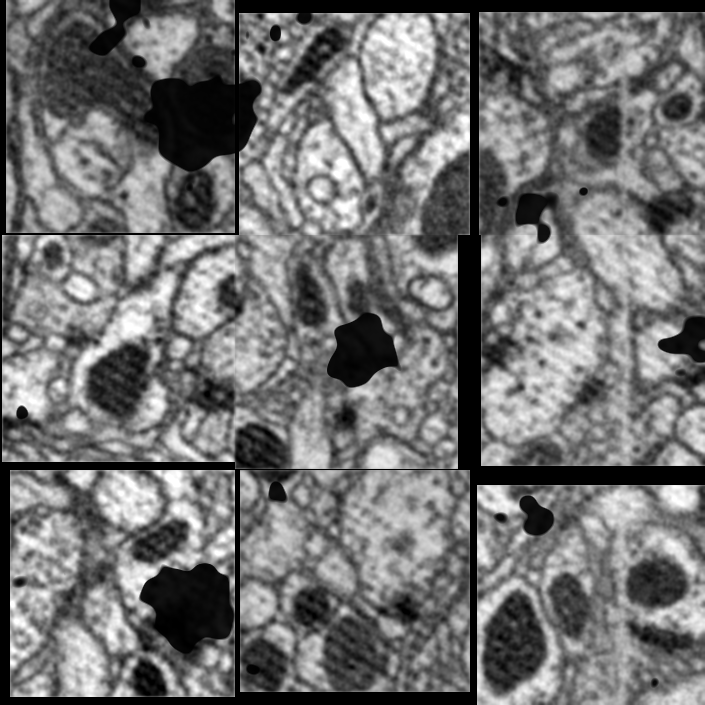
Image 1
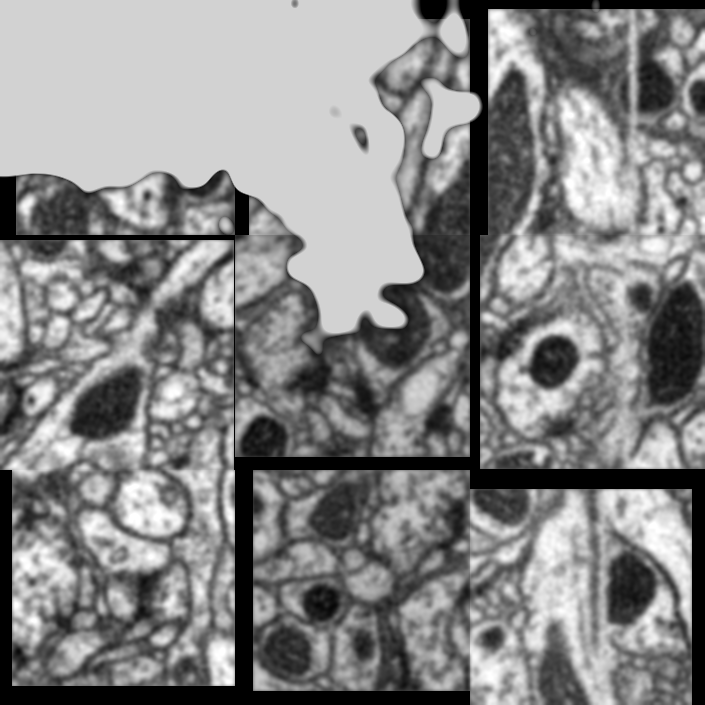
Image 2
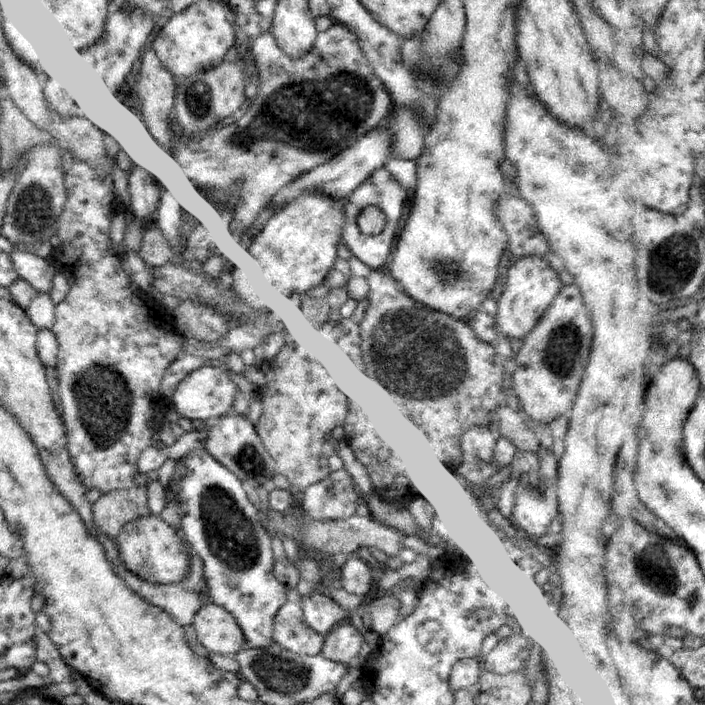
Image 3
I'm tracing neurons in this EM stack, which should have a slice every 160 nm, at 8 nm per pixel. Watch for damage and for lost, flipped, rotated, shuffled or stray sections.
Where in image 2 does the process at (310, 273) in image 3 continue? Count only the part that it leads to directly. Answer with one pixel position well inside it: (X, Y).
(247, 268)

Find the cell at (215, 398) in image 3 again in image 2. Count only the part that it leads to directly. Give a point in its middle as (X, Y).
(174, 397)

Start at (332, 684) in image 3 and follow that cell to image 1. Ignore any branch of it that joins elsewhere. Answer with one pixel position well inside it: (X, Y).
(265, 663)

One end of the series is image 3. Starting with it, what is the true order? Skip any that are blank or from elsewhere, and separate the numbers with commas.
3, 2, 1

